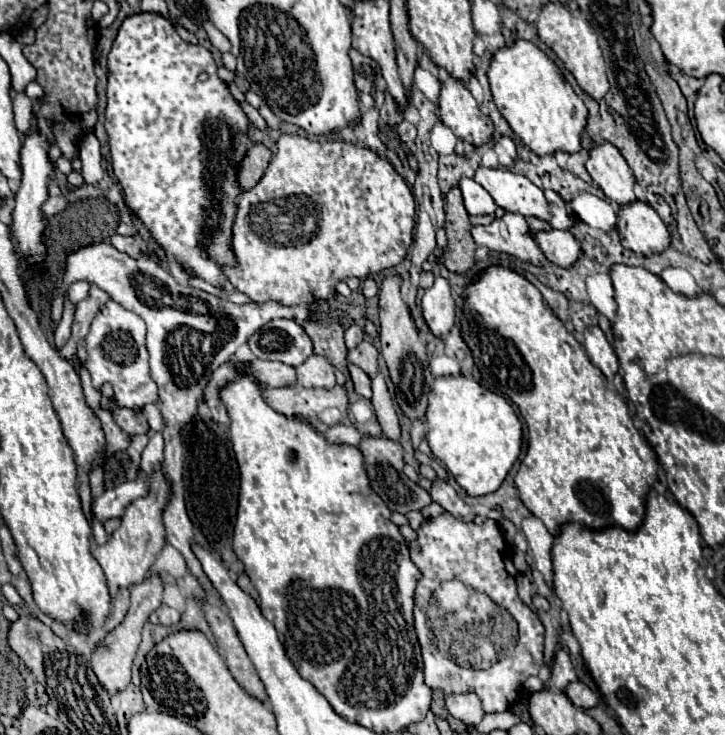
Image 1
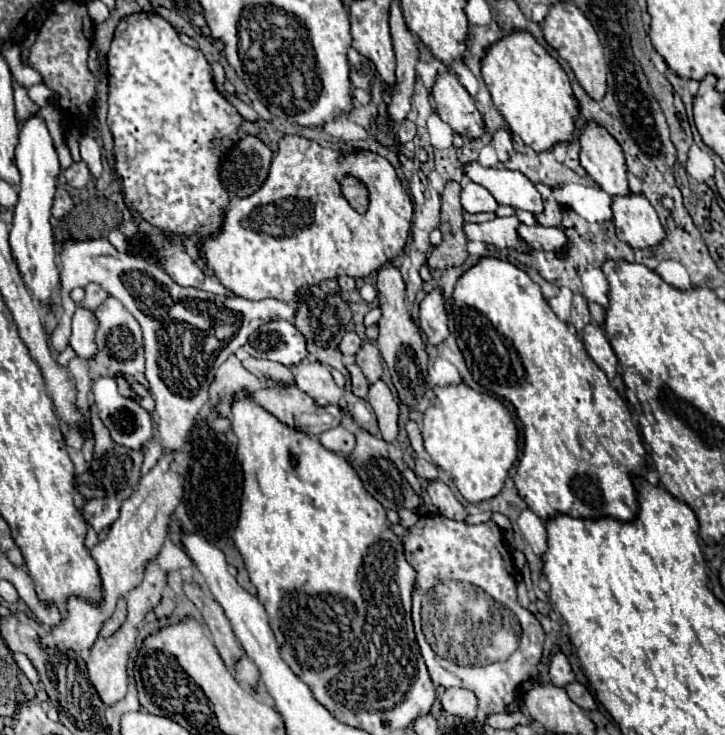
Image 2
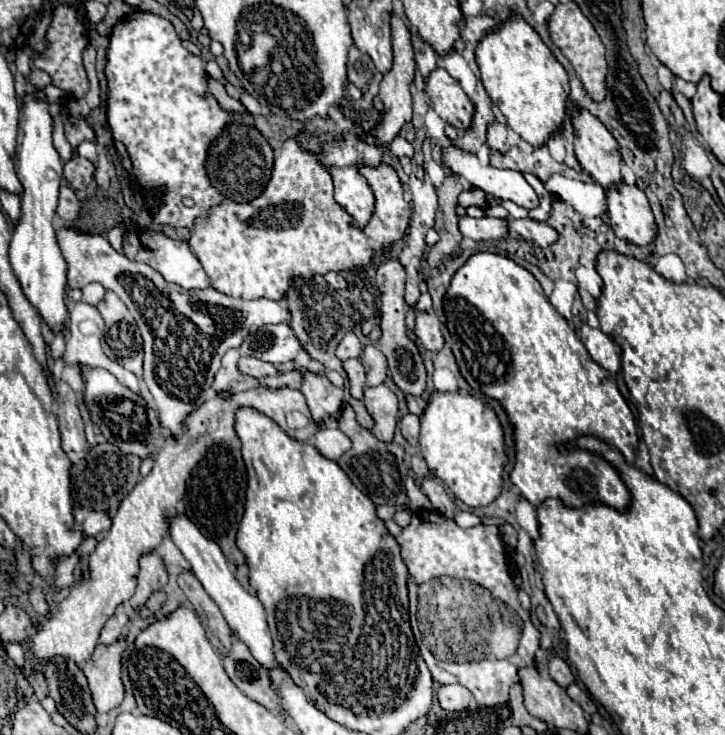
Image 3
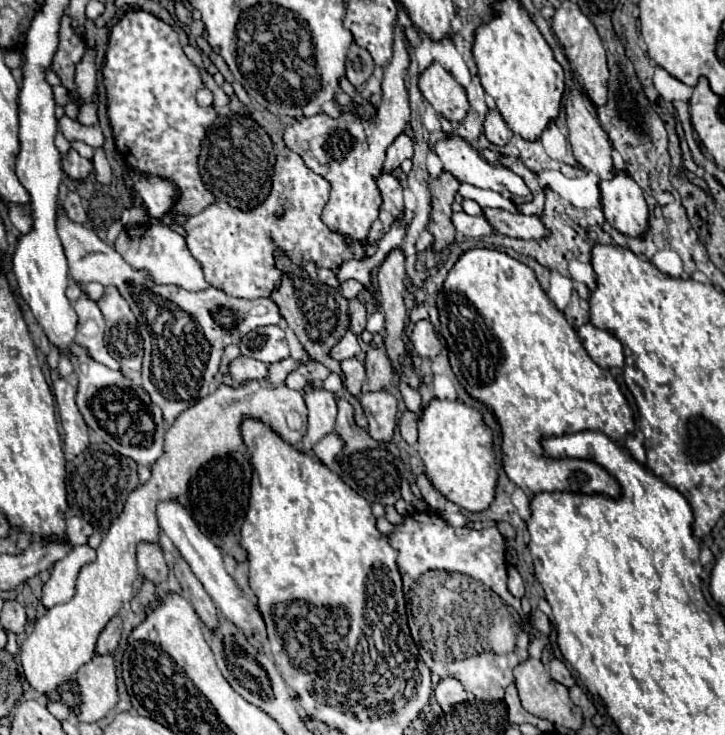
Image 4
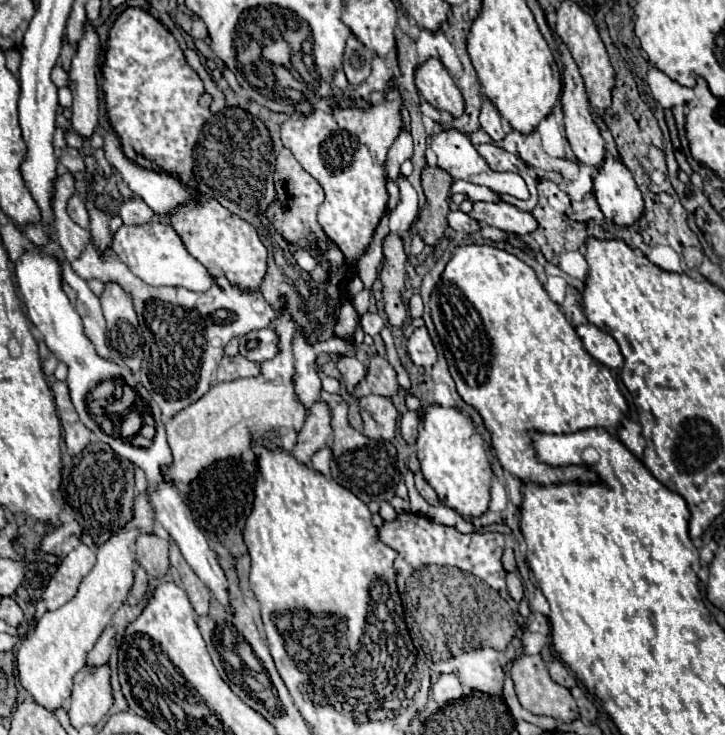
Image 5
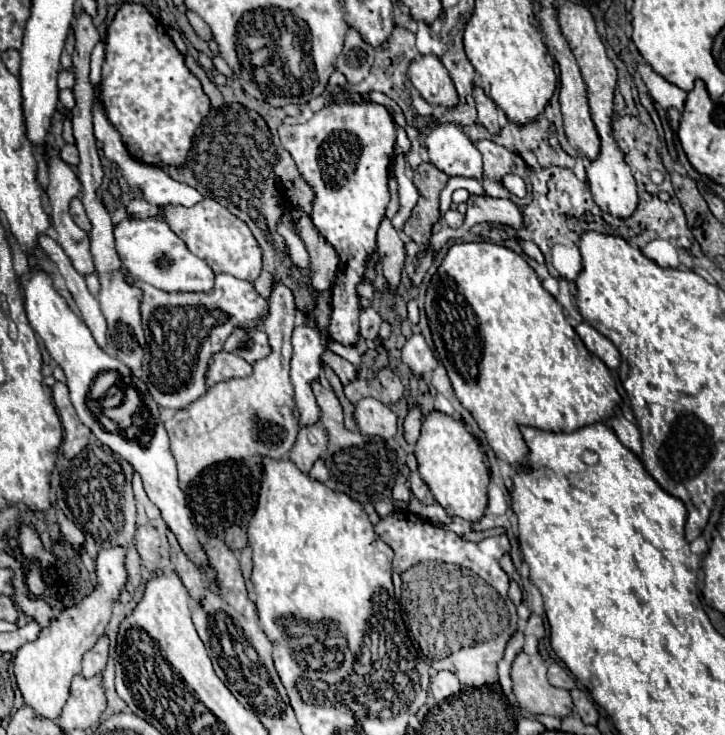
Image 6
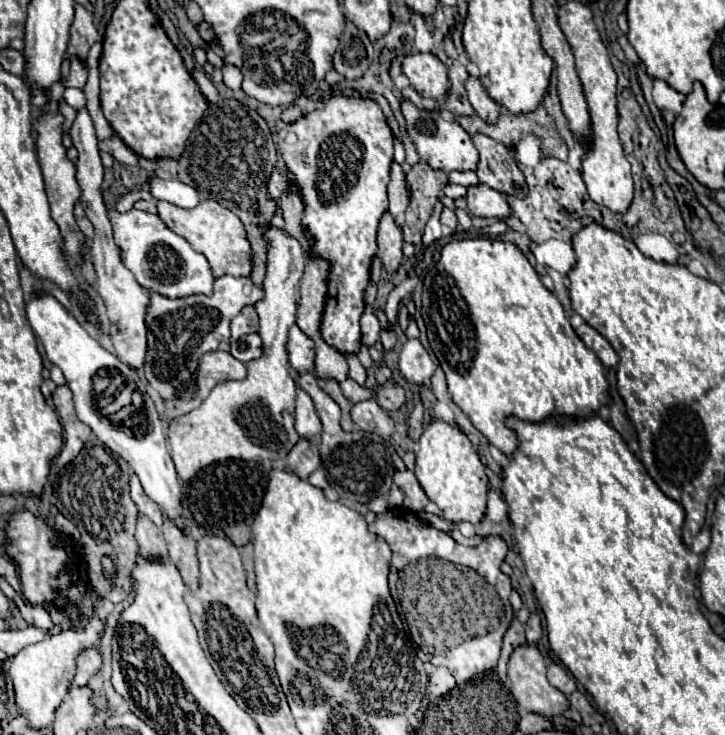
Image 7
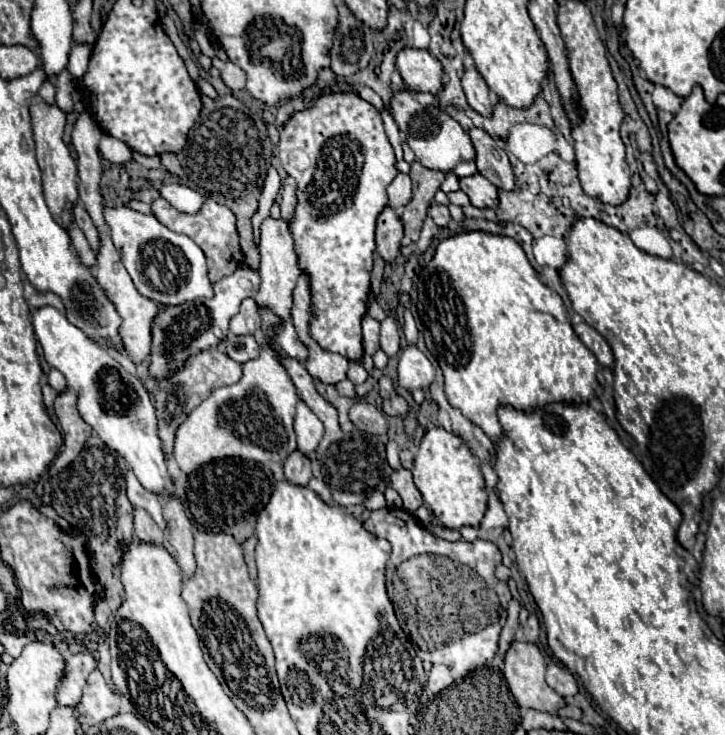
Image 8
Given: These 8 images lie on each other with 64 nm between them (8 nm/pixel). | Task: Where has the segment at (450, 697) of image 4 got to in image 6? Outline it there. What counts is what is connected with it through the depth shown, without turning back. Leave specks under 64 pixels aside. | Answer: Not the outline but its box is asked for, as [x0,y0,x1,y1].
[430,672,460,702]

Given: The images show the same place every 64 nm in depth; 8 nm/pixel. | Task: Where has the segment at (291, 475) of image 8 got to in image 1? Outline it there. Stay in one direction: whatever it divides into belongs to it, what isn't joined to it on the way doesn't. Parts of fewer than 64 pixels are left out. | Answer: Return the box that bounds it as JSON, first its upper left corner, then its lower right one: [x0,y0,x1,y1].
[296,354,336,388]

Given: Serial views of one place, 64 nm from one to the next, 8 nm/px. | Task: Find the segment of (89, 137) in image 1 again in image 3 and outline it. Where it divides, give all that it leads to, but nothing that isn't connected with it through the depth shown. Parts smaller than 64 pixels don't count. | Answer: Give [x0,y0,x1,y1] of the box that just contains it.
[78,142,98,166]

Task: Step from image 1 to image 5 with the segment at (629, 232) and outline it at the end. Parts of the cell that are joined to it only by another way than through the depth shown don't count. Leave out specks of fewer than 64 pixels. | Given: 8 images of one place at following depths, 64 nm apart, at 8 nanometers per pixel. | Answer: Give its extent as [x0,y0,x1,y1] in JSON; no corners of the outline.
[594,154,644,226]

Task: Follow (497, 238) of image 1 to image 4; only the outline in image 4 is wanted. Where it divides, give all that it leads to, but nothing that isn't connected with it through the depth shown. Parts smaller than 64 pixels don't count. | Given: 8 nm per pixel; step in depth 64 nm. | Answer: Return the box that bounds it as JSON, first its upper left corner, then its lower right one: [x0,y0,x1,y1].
[452,212,496,238]

